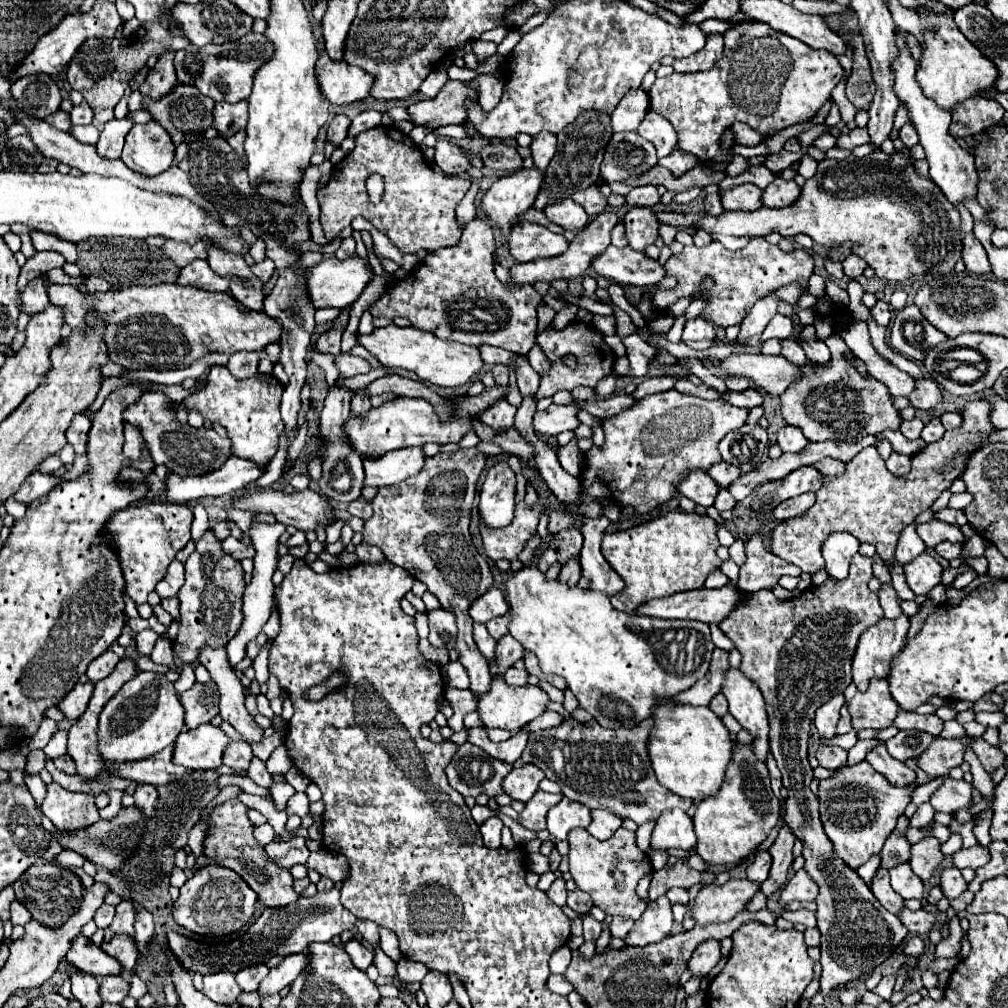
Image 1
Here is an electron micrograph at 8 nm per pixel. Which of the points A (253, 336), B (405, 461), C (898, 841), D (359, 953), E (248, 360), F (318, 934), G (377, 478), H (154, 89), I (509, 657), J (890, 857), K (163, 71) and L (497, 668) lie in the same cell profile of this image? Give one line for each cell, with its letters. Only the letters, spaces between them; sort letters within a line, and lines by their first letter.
A
B G
C J
D
E
F
H K
I L

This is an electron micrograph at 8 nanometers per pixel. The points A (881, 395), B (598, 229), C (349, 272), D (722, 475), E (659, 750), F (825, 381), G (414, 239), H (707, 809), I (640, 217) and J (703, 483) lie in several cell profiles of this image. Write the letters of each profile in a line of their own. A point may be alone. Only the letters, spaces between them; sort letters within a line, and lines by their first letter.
A F
B
C
D
E
G
H
I
J

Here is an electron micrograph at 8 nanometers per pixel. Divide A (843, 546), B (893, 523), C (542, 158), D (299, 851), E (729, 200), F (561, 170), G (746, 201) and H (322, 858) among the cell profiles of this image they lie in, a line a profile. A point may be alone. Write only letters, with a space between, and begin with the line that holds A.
A
B
C
D
E G
F
H

